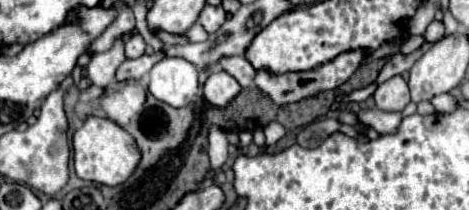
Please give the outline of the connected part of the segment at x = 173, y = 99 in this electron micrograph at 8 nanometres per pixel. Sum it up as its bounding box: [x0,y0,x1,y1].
[148,58,199,108]

